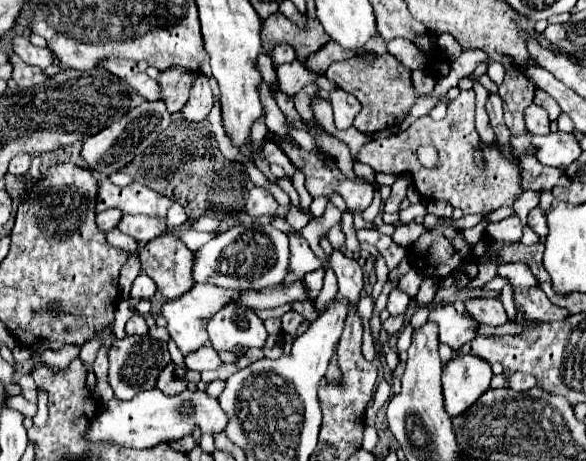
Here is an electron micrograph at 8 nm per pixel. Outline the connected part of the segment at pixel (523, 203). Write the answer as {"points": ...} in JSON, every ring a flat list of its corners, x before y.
{"points":[[521,185,521,193,517,195,517,199,513,203,513,211,515,211,515,215,519,215,519,219,523,221,523,225,527,225,527,213,533,207,539,205,539,197,541,197,539,193,535,193,531,189,523,189,523,185]]}

